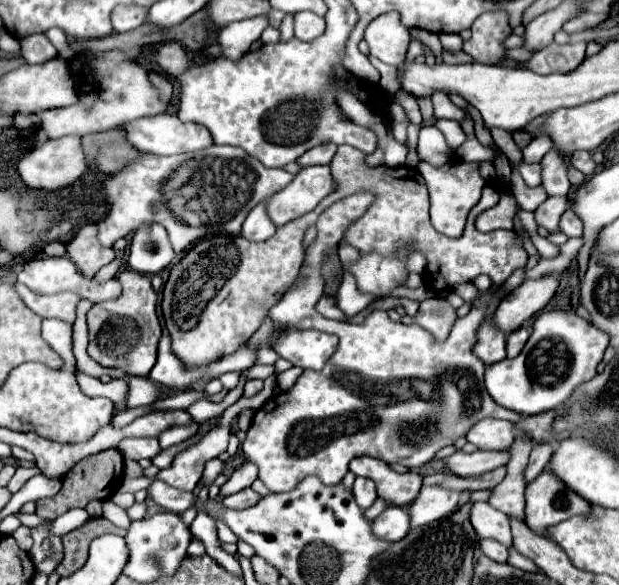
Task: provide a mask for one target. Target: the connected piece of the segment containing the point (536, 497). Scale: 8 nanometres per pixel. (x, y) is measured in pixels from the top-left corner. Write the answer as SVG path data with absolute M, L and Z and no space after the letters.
M549 469L527 485L525 501L525 523L539 535L545 535L551 525L557 525L563 519L589 511L589 503L581 495L573 493L573 489L561 485Z

